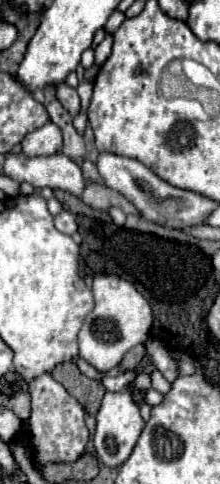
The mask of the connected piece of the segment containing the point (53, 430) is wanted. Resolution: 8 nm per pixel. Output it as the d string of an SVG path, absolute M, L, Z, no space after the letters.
M42 374L30 380L30 396L32 396L32 414L24 426L24 432L28 432L28 436L24 436L22 440L36 452L36 460L40 464L74 462L84 452L84 446L88 442L84 408L50 374Z

